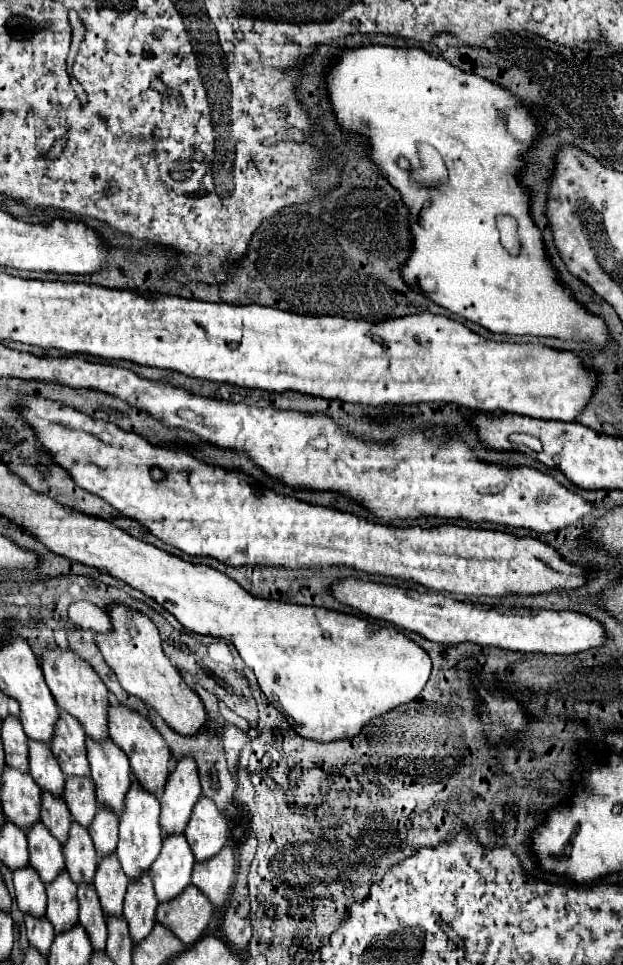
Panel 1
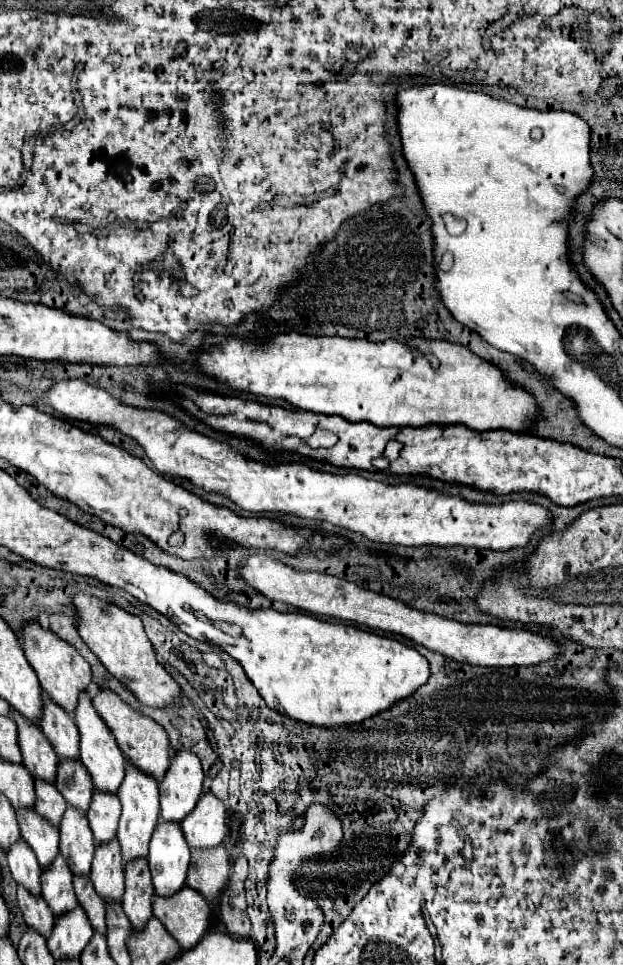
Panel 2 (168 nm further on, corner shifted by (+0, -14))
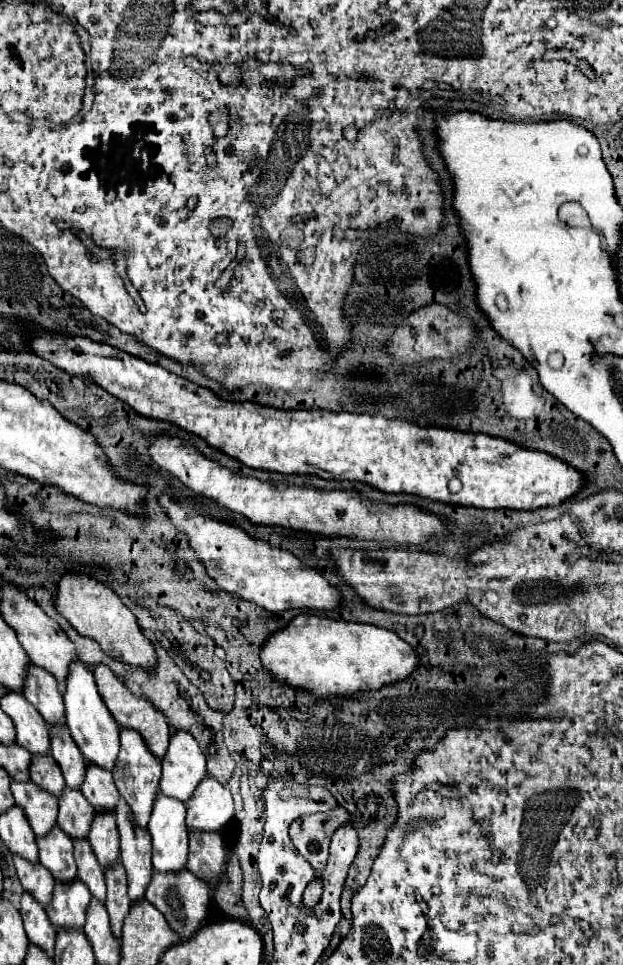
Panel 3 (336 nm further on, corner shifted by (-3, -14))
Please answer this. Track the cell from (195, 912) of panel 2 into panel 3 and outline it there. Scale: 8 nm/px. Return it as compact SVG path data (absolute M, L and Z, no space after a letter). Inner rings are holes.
M182 869L178 873L154 871L144 897L166 917L168 925L182 939L188 939L190 935L194 935L194 931L198 931L198 927L202 927L202 923L206 919L208 905L210 905L210 887L206 881L196 879L196 875L192 875L188 869Z

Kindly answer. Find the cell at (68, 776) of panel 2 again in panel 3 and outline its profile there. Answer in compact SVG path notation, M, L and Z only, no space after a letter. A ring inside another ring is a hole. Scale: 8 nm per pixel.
M50 725L50 753L60 765L66 785L80 789L84 773L86 773L86 759L76 747L68 727L64 725Z

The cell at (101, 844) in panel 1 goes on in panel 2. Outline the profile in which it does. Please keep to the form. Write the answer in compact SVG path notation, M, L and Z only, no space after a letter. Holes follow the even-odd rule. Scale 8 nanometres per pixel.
M99 791L93 793L87 819L97 845L103 845L115 839L119 815L121 815L121 803L115 795L99 795Z

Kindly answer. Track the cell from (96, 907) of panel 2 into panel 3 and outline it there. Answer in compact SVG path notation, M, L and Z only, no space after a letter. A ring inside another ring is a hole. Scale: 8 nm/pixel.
M74 839L74 857L78 865L78 879L82 879L98 901L106 899L104 869L100 867L88 839Z

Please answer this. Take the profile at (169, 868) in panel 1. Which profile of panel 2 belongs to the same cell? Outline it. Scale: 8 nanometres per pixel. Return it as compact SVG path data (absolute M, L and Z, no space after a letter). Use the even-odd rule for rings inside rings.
M159 823L149 843L147 861L155 895L171 897L181 891L189 869L189 847L183 839L181 827L163 827L163 823Z

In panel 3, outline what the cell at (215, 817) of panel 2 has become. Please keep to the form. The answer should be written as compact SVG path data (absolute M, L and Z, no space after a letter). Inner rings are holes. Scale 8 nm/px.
M206 777L198 783L198 789L186 801L186 809L186 825L202 831L220 831L234 815L228 787L218 783L214 777Z

